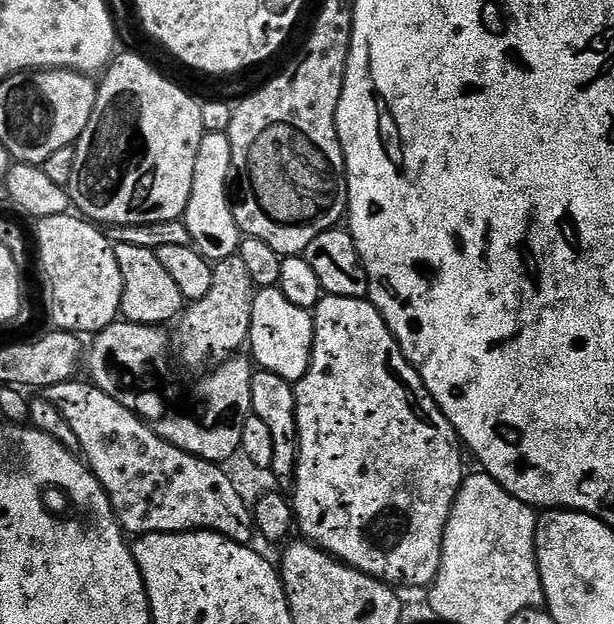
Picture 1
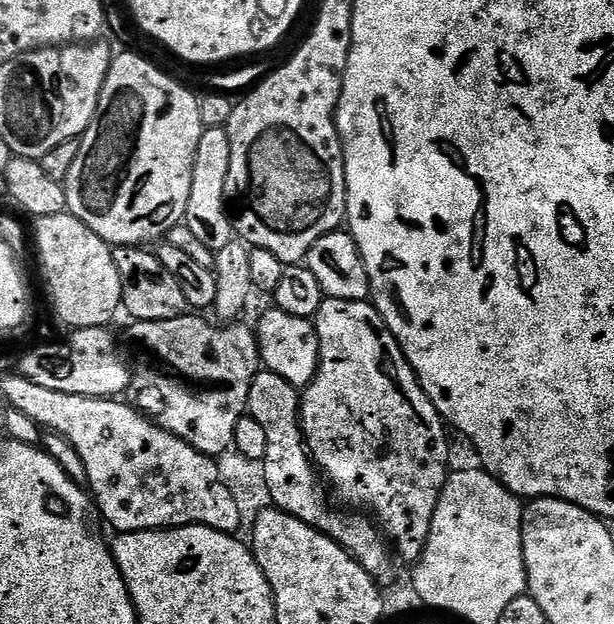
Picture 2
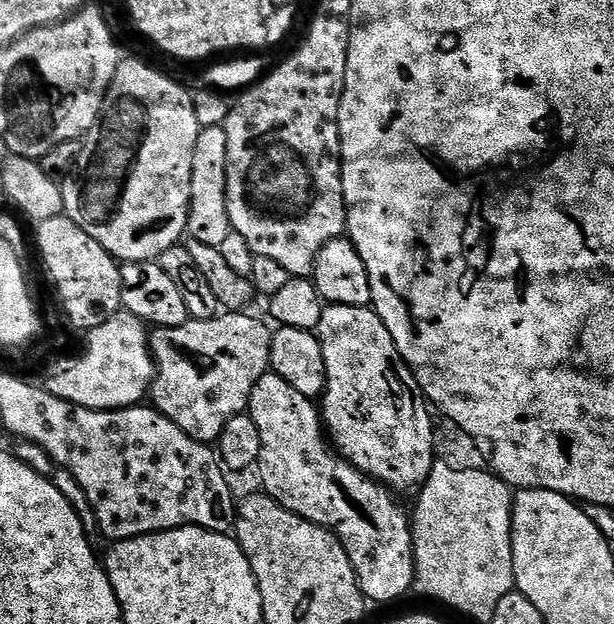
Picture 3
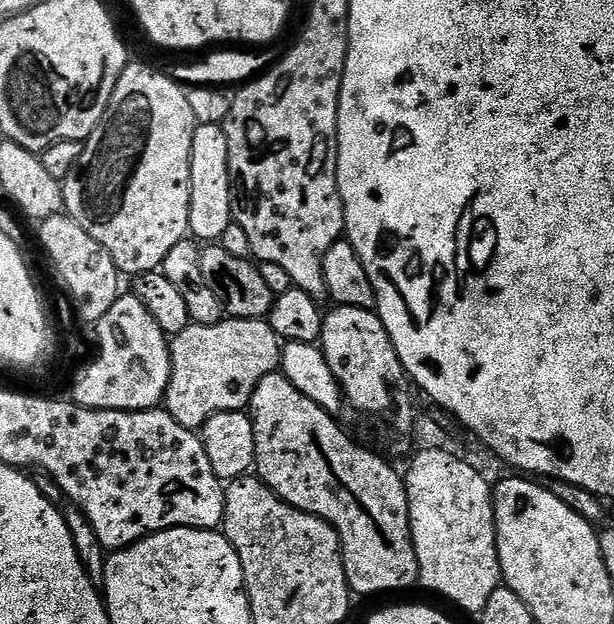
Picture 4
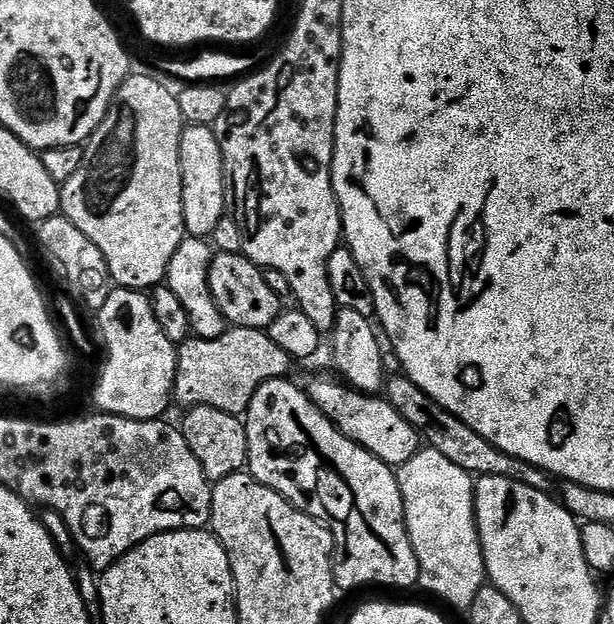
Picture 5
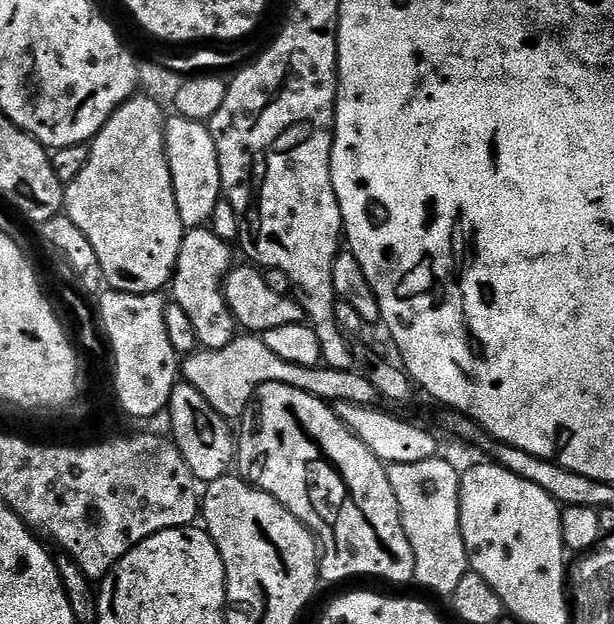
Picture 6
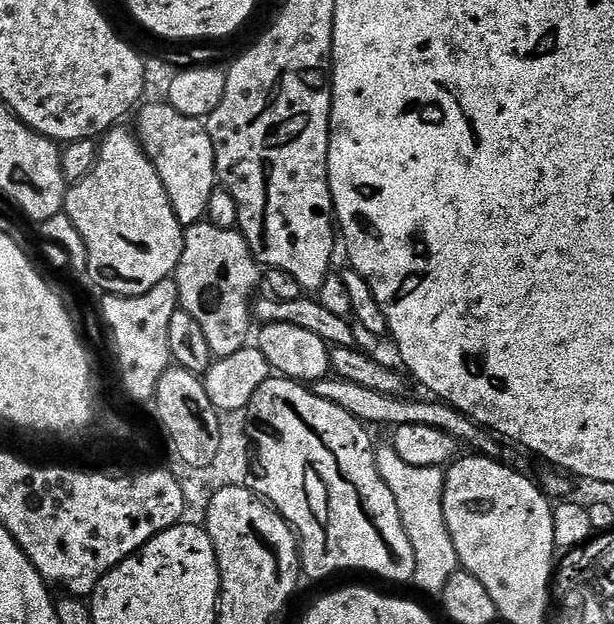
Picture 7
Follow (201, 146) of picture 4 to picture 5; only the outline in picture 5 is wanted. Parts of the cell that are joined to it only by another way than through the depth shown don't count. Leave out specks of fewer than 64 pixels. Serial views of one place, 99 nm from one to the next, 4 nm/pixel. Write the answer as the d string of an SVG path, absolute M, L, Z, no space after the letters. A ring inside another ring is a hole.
M193 124L185 127L180 143L182 180L184 182L184 227L192 238L211 237L226 215L230 196L226 191L226 165L217 133L211 127Z

